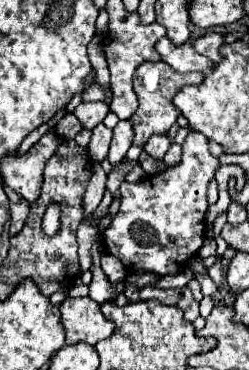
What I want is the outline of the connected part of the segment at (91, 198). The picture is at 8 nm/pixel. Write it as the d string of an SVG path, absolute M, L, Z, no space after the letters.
M95 164L93 166L93 176L89 180L89 186L85 190L85 196L83 196L83 218L87 218L89 214L95 212L95 208L99 206L101 198L103 198L103 168L101 164Z

